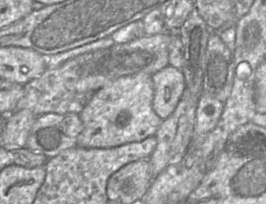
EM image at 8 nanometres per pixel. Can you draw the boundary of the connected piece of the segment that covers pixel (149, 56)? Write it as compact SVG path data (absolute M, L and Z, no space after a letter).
M163 31L152 36L142 35L128 43L114 44L112 47L103 50L82 54L63 63L55 69L46 69L39 77L24 85L24 95L18 101L16 110L29 109L36 116L46 113L80 114L90 101L95 92L104 85L120 77L147 73L153 75L169 65L169 44L171 33Z

